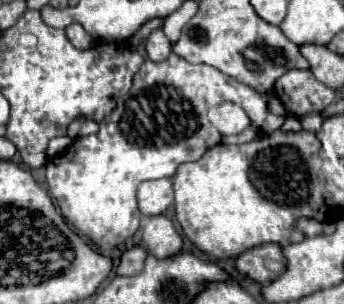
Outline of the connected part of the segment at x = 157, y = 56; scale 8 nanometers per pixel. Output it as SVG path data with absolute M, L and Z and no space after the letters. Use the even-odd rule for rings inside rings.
M154 29L150 33L150 37L146 39L146 53L148 53L148 59L150 61L164 61L168 59L172 51L172 45L170 41L166 39L166 35L162 33L162 29Z

